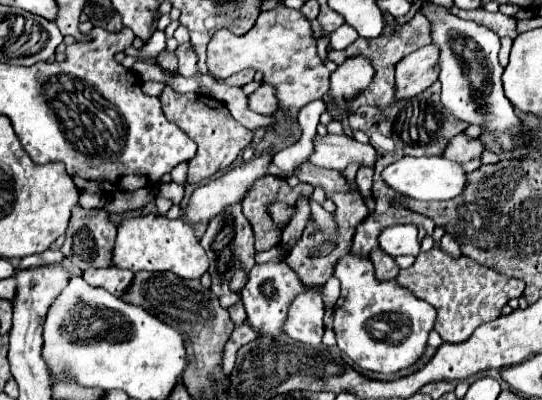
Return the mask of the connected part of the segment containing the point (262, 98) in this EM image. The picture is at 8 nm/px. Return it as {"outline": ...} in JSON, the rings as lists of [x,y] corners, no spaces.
{"outline":[[[263,84],[261,88],[257,88],[251,94],[251,108],[255,108],[255,112],[259,114],[275,114],[279,110],[279,102],[275,96],[275,88],[271,88],[269,84]]]}

